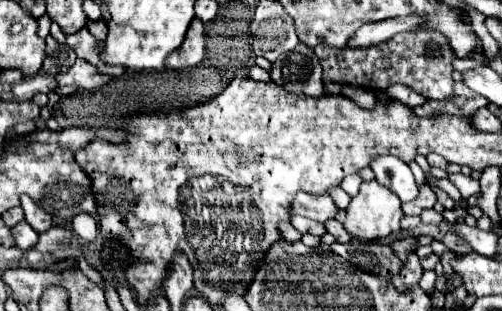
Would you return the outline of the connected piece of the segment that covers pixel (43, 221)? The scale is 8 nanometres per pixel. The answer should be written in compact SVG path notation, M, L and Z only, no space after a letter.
M27 194L21 196L21 208L25 212L25 222L35 230L35 232L47 232L53 226L53 218L41 210L39 206L35 206L35 202L31 202L31 198L27 198Z

